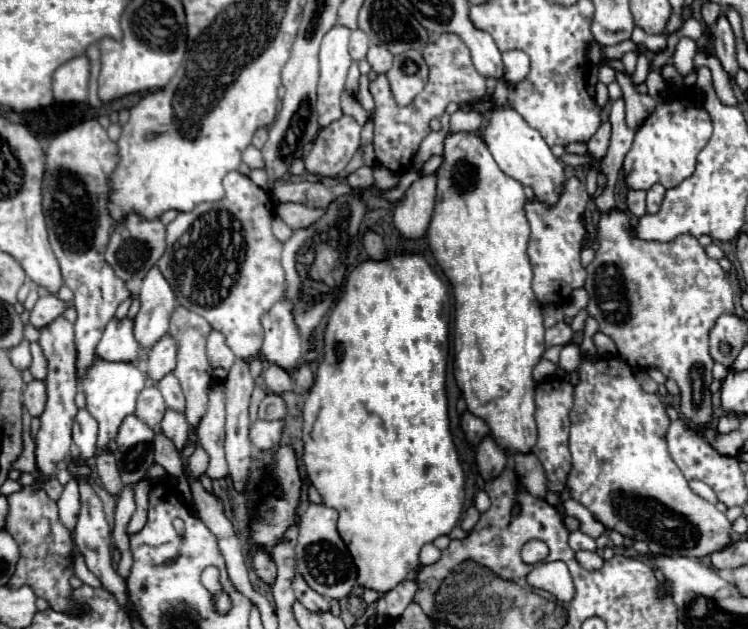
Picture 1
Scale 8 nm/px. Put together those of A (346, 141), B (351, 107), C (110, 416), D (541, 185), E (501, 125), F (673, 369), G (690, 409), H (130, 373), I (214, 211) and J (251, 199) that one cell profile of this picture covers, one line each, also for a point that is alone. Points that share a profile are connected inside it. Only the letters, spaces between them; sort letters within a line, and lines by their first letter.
A
B
C H
D E
F G
I J

